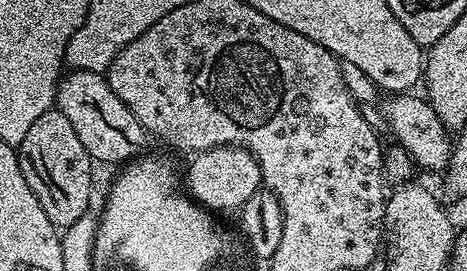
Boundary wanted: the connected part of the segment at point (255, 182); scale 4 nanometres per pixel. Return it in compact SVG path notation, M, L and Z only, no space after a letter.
M212 147L209 151L202 151L192 156L193 164L189 172L183 175L183 183L187 194L196 203L208 208L213 213L219 211L233 211L245 206L245 202L262 190L261 167L250 151L244 147Z

